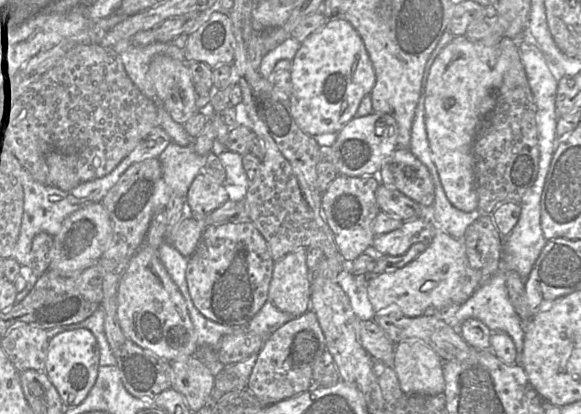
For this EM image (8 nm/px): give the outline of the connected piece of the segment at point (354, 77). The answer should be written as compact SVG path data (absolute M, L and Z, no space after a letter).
M343 19L326 23L300 43L291 60L290 105L298 127L308 135L338 133L355 117L362 98L375 84L373 65L354 27Z

